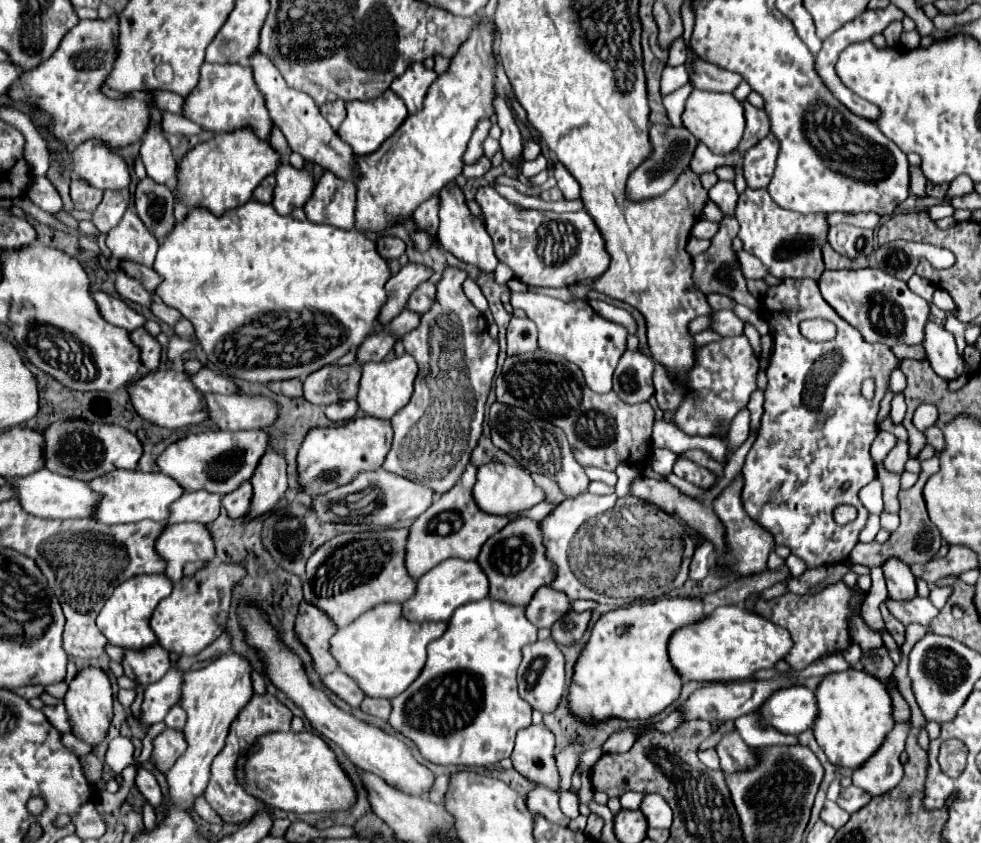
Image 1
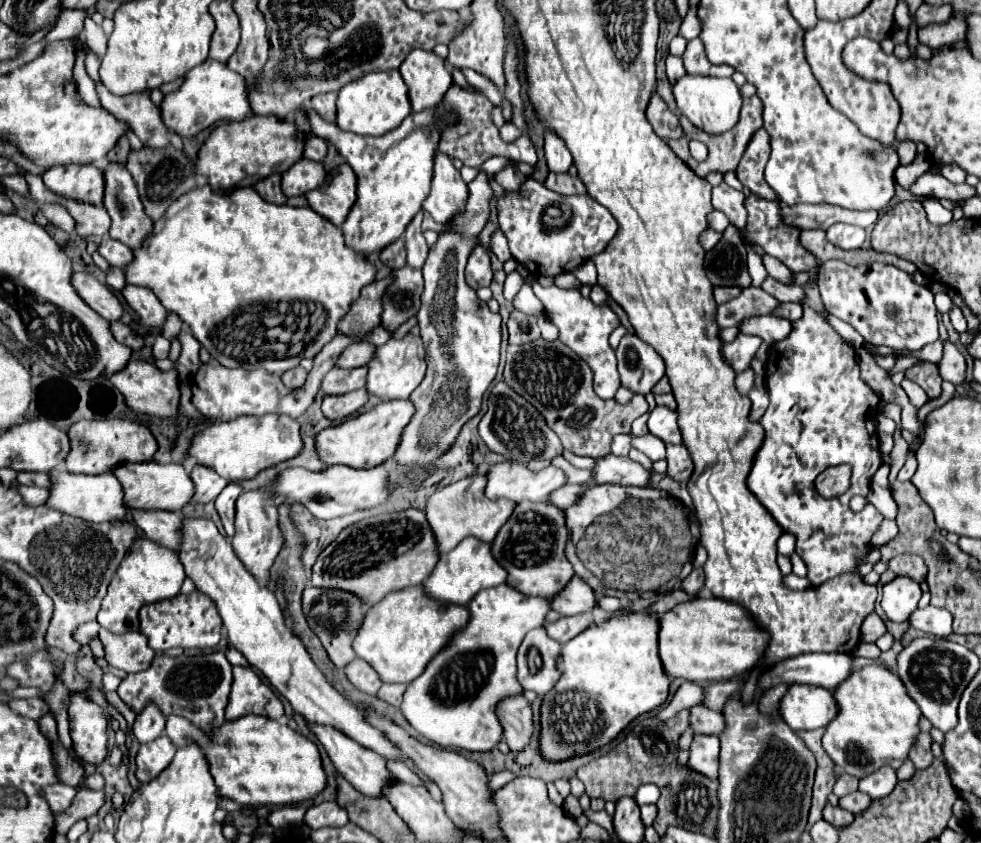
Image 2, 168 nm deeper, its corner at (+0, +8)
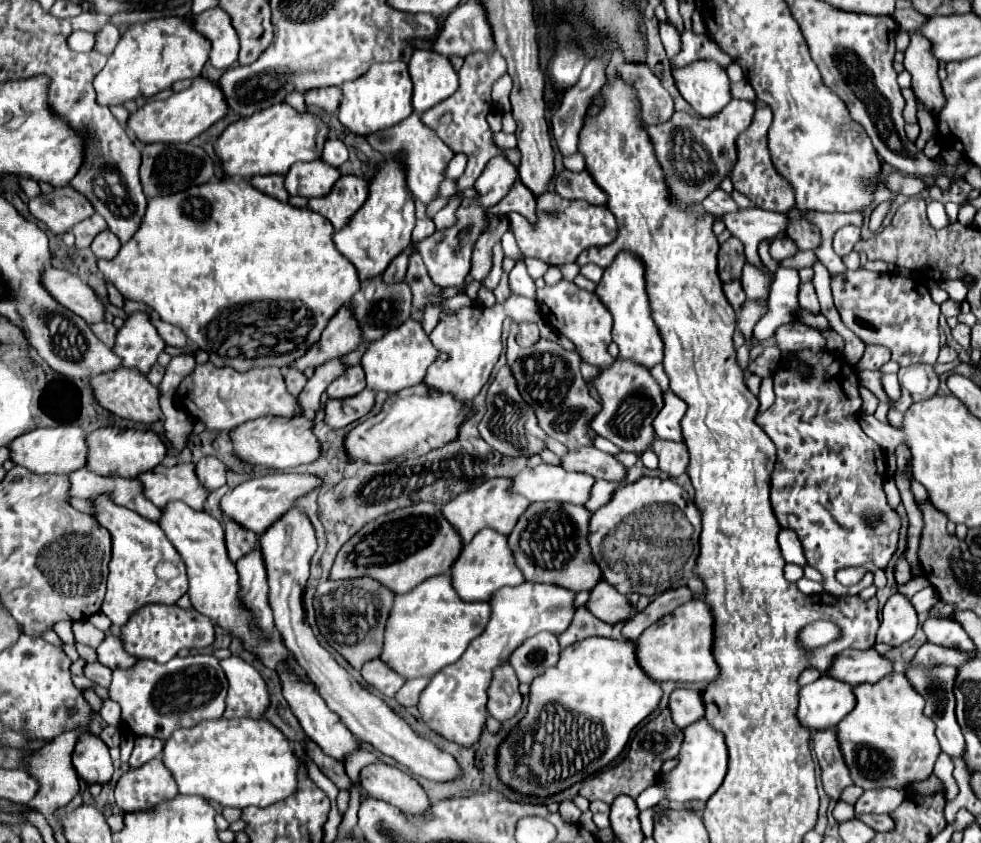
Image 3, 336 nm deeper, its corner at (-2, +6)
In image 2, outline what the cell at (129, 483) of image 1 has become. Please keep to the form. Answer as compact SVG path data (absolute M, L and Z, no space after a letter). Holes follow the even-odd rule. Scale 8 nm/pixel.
M140 462L140 464L120 464L114 470L116 478L124 488L124 504L128 508L142 508L142 510L168 510L180 512L184 504L190 502L194 494L194 484L184 470L182 464L158 464L158 462Z

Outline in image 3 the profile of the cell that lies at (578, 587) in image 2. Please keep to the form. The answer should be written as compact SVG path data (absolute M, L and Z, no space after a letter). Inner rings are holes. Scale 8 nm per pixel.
M600 580L588 594L590 594L590 600L586 602L586 608L596 618L602 618L608 624L618 624L628 620L632 606L626 600L626 596L616 592L614 586Z

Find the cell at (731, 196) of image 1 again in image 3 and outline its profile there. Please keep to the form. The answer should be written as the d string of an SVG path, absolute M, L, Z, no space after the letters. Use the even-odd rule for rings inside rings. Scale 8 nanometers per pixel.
M722 188L714 190L714 194L708 194L708 196L702 200L702 206L704 206L710 214L714 214L714 216L718 216L718 218L722 218L722 216L726 216L726 214L730 214L730 212L738 212L738 210L740 210L738 204L734 202L734 198L732 198L730 194L726 194Z

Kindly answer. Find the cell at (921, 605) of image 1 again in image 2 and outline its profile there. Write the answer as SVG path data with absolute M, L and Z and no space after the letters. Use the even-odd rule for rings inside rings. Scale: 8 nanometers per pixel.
M932 604L926 608L914 610L910 616L910 624L930 636L936 636L936 638L948 638L954 634L952 614L944 608L936 608Z

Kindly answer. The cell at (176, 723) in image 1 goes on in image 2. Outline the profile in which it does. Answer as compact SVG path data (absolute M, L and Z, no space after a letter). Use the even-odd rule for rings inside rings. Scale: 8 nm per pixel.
M248 714L236 720L226 720L216 728L216 744L212 736L182 716L168 716L166 736L176 748L186 744L198 744L208 760L214 784L222 798L234 800L242 806L286 806L314 798L324 790L326 776L322 770L318 748L294 732L286 722L278 722L266 716Z

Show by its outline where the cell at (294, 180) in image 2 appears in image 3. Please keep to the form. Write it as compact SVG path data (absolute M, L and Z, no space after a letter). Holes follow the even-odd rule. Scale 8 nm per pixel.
M322 160L294 164L286 174L286 190L290 196L326 196L338 178L338 170L324 164Z

